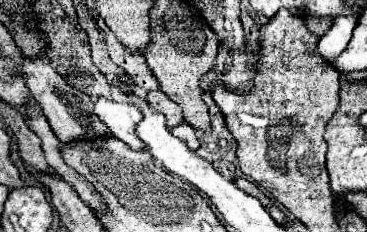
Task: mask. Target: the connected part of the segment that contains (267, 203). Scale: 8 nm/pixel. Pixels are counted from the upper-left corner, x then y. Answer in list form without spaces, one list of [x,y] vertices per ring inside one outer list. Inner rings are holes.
[[[241,177],[241,179],[235,179],[235,185],[241,189],[241,191],[245,191],[245,193],[249,193],[249,195],[253,195],[253,197],[257,197],[261,203],[263,203],[263,207],[265,209],[271,209],[271,207],[275,207],[275,203],[253,183],[253,181],[249,181],[249,179],[245,179],[245,177]]]

